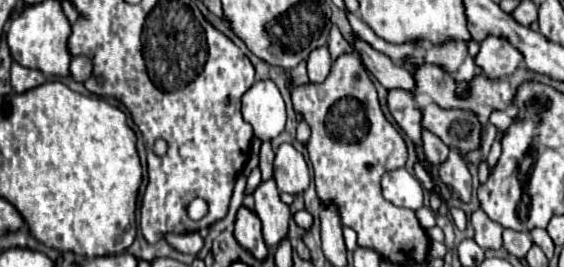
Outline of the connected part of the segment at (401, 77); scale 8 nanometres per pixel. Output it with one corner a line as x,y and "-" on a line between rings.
354,36
354,48
360,52
362,64
376,76
376,80
384,88
388,88
388,90
392,90
392,88
414,90
414,78
412,78
410,70
406,70
404,66
396,66
386,54
374,50
368,42
364,42
358,36

